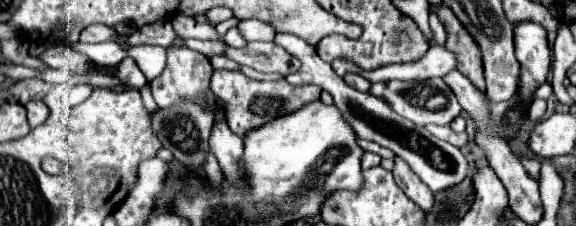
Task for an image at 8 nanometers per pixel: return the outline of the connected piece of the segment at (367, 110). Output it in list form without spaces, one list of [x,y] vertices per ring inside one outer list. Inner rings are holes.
[[[279,33],[275,37],[275,43],[281,45],[283,49],[287,49],[291,55],[295,55],[301,61],[301,75],[309,77],[309,81],[313,81],[313,85],[319,85],[321,89],[329,91],[337,109],[343,113],[343,117],[347,117],[347,121],[351,123],[351,127],[355,129],[357,137],[367,139],[367,141],[375,141],[381,147],[391,149],[397,157],[401,157],[411,171],[433,191],[447,191],[455,185],[459,185],[469,171],[469,163],[465,159],[465,155],[453,147],[447,141],[441,141],[437,137],[433,137],[425,127],[417,127],[413,121],[407,121],[405,117],[399,117],[383,99],[371,97],[369,93],[361,93],[353,87],[349,87],[333,69],[329,63],[325,63],[315,47],[307,45],[303,39],[289,35],[289,33]]]

